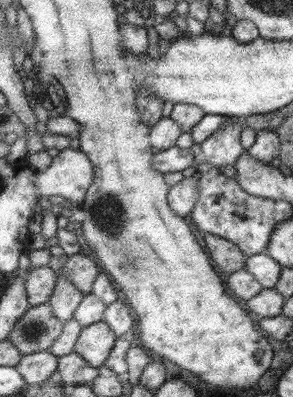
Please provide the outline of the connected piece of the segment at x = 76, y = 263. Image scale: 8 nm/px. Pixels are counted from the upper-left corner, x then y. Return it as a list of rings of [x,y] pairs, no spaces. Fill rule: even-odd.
[[[77,253],[67,257],[61,272],[78,291],[86,295],[91,292],[92,282],[100,270],[95,260]]]

